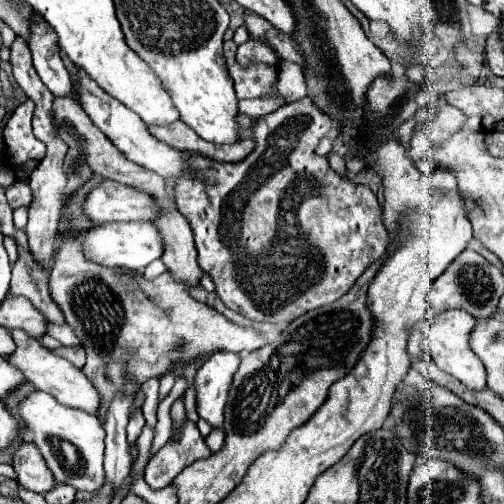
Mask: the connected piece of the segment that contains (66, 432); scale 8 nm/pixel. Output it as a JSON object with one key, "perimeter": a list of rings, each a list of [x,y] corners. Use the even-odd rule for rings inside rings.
{"perimeter":[[[33,392],[29,398],[25,398],[19,404],[19,414],[27,430],[31,432],[33,444],[43,454],[57,482],[67,482],[77,492],[95,492],[105,484],[105,472],[103,472],[105,430],[95,416],[89,416],[87,412],[75,408],[67,408],[45,392]],[[67,444],[75,446],[75,452],[67,452],[65,450]]]}

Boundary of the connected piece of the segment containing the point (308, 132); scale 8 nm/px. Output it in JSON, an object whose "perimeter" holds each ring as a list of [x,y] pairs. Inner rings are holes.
{"perimeter":[[[309,98],[287,104],[263,118],[257,120],[257,130],[255,130],[255,150],[241,162],[237,164],[223,164],[223,162],[215,162],[209,158],[203,158],[199,154],[191,154],[191,152],[183,152],[187,158],[193,160],[195,168],[197,168],[197,178],[179,178],[177,180],[177,188],[175,188],[175,204],[177,210],[187,218],[187,222],[191,224],[193,230],[193,238],[195,238],[195,246],[199,252],[199,266],[211,276],[213,284],[215,284],[215,292],[217,296],[223,300],[223,304],[255,322],[273,322],[273,324],[289,324],[293,318],[303,316],[305,312],[313,310],[313,308],[321,308],[325,304],[335,302],[339,296],[343,296],[351,284],[357,282],[357,278],[365,272],[365,268],[369,264],[373,264],[375,260],[379,260],[383,256],[383,250],[387,246],[387,230],[381,224],[381,206],[377,202],[377,196],[361,184],[351,182],[345,176],[339,176],[337,172],[331,170],[329,162],[325,156],[317,156],[313,148],[317,148],[319,140],[323,136],[327,136],[327,132],[331,130],[331,118],[325,116],[317,106],[313,106],[313,102]]]}

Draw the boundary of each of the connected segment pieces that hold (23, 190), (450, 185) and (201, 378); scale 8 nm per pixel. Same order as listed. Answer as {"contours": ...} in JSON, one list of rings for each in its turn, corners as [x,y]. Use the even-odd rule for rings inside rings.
{"contours":[[[[15,182],[7,188],[7,200],[9,200],[9,206],[13,210],[17,208],[29,208],[31,204],[31,188],[23,182]]],[[[437,168],[431,178],[431,186],[433,186],[433,192],[451,192],[457,188],[457,180],[447,170]]],[[[217,352],[199,366],[193,378],[197,414],[211,428],[223,426],[223,408],[227,402],[233,374],[239,368],[239,362],[241,360],[237,354]]]]}

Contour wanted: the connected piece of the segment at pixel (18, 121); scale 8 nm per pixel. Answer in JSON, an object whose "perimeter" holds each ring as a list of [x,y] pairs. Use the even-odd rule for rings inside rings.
{"perimeter":[[[25,100],[13,112],[7,122],[7,140],[5,140],[5,164],[21,166],[27,160],[41,160],[45,156],[45,144],[37,140],[31,132],[35,104]]]}

